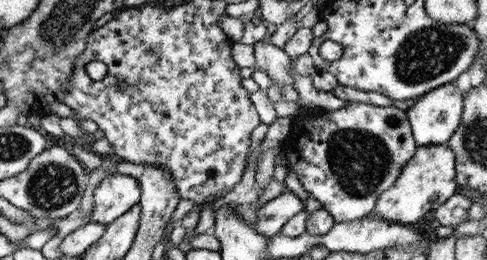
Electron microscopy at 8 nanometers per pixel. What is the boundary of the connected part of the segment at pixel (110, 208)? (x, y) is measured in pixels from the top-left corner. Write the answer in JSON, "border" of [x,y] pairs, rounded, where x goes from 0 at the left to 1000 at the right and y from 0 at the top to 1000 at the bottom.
{"border":[[[232,665],[211,681],[189,754],[183,854],[222,865],[287,773],[287,719],[277,681]]]}

